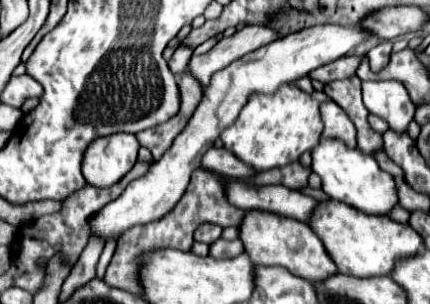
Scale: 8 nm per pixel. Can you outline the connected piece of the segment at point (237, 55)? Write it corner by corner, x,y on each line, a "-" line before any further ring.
245,25
235,35
221,37
211,51
207,51
203,55
193,55
187,71
191,71
203,85
207,85
215,71
229,67
233,61
241,59
243,55
247,55
267,43
273,43
273,39
279,39
279,37
281,35
275,35
275,31
271,31
271,27

